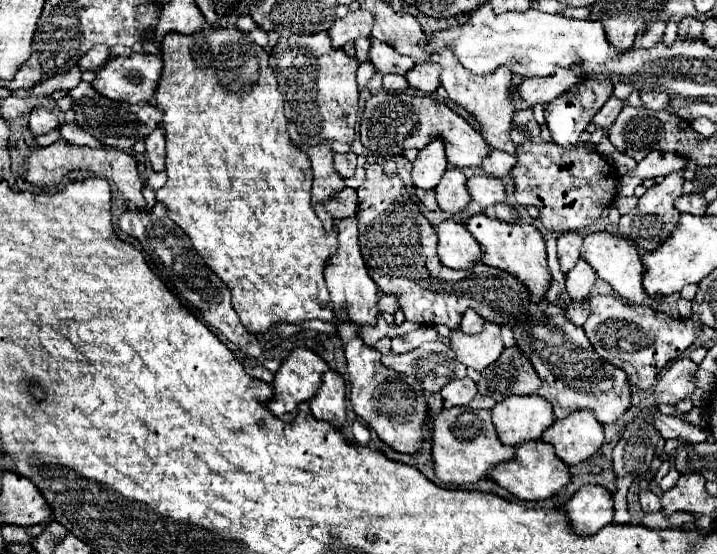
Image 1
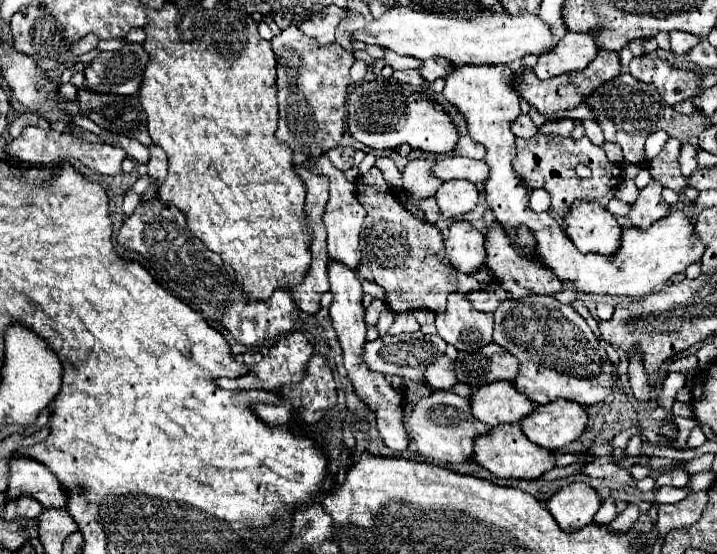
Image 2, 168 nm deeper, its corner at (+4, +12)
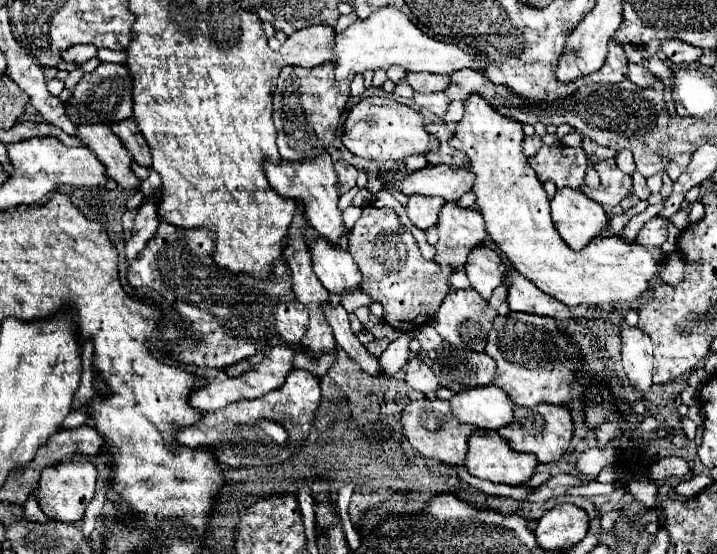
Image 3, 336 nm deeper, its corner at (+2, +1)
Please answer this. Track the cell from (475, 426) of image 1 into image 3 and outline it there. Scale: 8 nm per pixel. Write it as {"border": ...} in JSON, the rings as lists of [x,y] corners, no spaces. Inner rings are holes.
{"border":[[[421,399],[421,401],[411,401],[405,409],[403,409],[403,433],[407,437],[407,441],[427,459],[435,459],[441,461],[445,465],[463,465],[463,461],[467,459],[467,441],[469,437],[475,433],[475,427],[463,425],[455,419],[449,401],[441,401],[441,399]]]}

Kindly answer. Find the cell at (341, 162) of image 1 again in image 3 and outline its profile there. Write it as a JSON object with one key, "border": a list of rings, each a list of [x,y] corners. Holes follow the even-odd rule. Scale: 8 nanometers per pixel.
{"border":[[[339,161],[335,163],[335,171],[339,175],[339,187],[341,187],[341,193],[349,191],[351,187],[355,187],[355,179],[357,179],[357,169],[345,161]]]}

